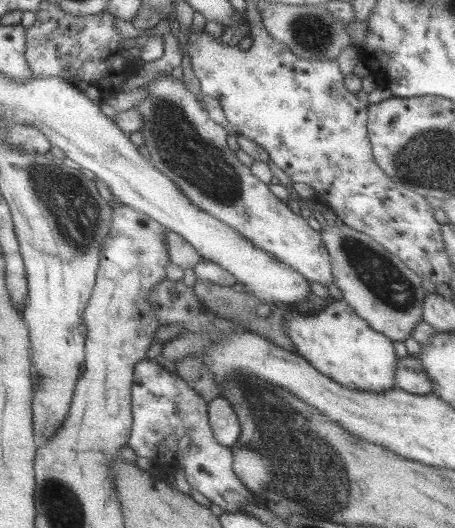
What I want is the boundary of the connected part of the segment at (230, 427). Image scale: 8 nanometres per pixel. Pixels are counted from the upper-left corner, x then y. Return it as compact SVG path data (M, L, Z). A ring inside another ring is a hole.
M220 395L209 402L209 418L214 435L226 446L236 443L242 435L242 425L233 403Z

